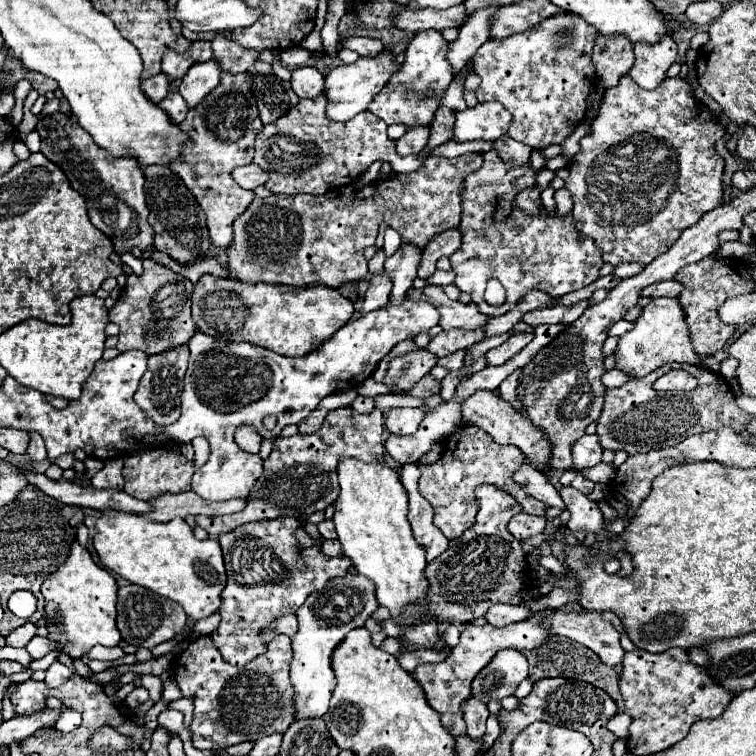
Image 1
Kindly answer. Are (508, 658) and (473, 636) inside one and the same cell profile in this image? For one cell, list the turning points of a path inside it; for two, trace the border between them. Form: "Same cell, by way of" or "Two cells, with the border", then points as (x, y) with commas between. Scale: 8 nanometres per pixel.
Two cells, with the border (471, 685), (477, 673), (487, 663), (490, 663), (491, 659), (499, 651), (503, 649), (516, 649), (517, 651), (524, 652)

